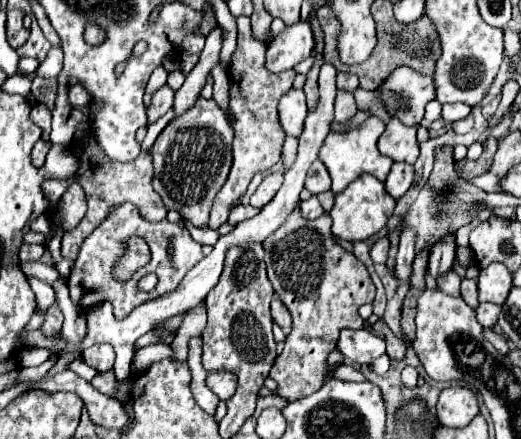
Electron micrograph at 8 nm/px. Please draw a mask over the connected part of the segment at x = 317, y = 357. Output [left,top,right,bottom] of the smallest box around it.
[263,208,375,402]

